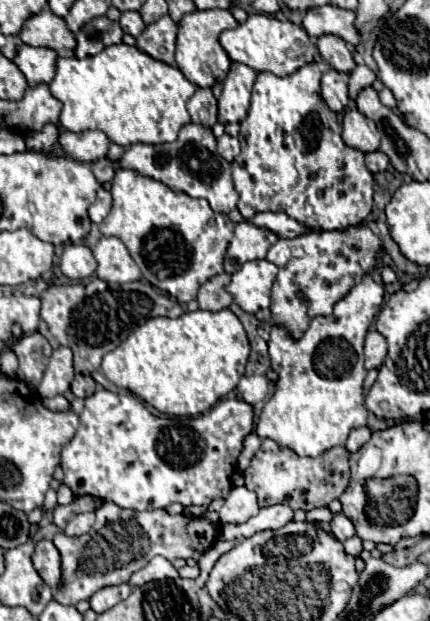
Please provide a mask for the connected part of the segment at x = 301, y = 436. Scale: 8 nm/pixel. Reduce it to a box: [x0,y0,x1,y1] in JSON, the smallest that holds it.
[257,272,383,456]

